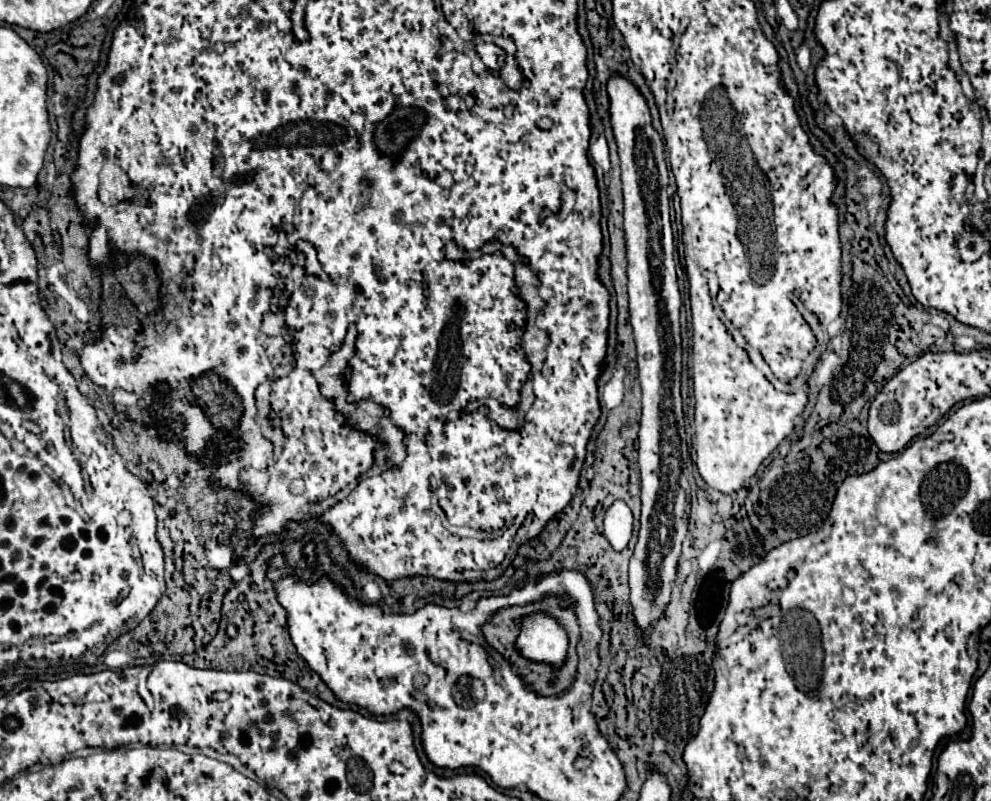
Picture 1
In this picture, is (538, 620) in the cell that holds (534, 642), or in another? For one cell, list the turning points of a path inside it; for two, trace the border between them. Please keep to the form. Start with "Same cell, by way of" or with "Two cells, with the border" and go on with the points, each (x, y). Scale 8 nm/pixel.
Same cell, by way of (536, 631)

